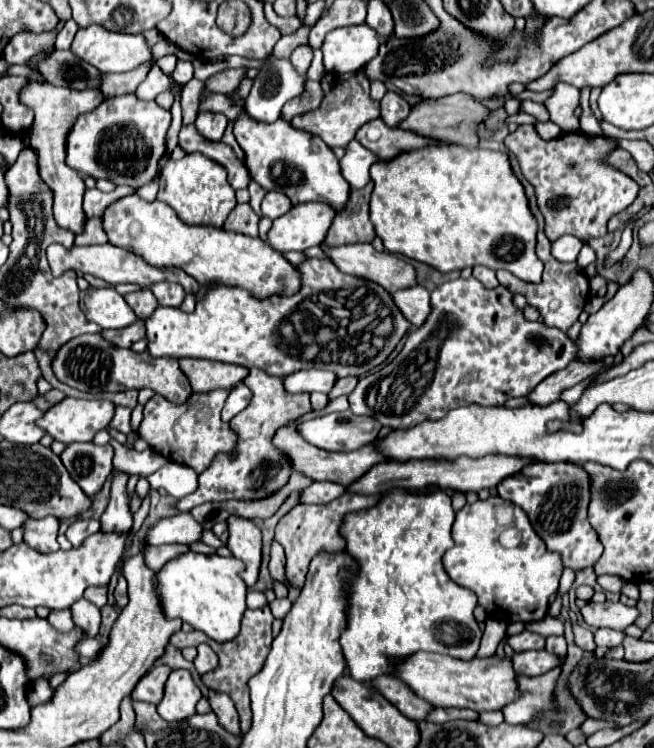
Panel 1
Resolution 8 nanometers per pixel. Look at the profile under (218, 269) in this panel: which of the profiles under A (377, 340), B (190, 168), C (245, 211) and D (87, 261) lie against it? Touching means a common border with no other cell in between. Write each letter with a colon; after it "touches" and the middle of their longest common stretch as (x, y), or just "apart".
A: touches (270, 295)
B: touches (184, 221)
C: touches (239, 233)
D: touches (156, 265)

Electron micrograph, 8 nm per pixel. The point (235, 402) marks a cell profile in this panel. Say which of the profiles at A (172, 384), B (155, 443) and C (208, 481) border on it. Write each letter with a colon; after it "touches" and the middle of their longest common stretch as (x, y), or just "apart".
A: apart
B: touches (222, 409)
C: touches (249, 402)

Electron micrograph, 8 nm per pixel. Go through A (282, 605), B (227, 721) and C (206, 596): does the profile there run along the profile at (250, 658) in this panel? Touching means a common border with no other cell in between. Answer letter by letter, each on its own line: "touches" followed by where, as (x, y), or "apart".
A: touches (271, 611)
B: touches (234, 706)
C: touches (222, 641)

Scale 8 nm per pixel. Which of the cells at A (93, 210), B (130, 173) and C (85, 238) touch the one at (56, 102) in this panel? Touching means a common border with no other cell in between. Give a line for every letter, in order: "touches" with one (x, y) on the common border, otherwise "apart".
A: touches (82, 204)
B: touches (67, 135)
C: touches (83, 228)

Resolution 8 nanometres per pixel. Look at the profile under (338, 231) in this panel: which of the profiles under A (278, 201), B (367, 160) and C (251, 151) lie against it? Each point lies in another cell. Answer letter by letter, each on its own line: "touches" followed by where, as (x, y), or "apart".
A: apart
B: touches (361, 187)
C: touches (346, 202)

